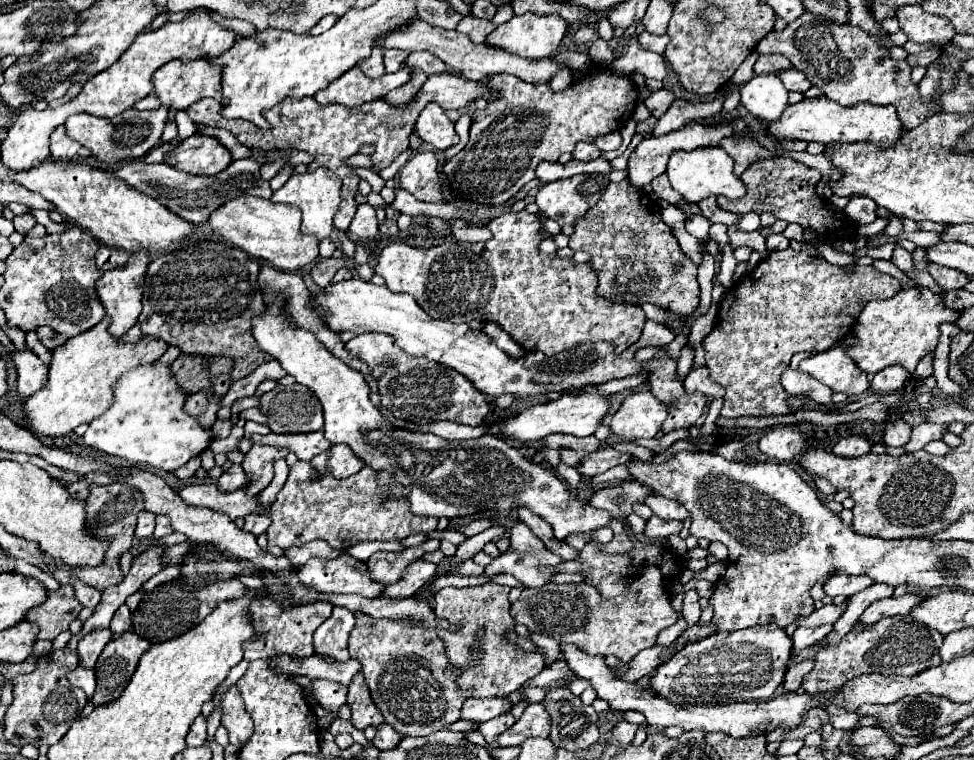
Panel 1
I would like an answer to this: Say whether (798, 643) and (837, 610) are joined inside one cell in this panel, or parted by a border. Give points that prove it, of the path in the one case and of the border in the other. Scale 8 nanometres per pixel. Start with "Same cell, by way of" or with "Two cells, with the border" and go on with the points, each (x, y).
Two cells, with the border (797, 626), (818, 627), (824, 624), (829, 624), (830, 626), (832, 626)

